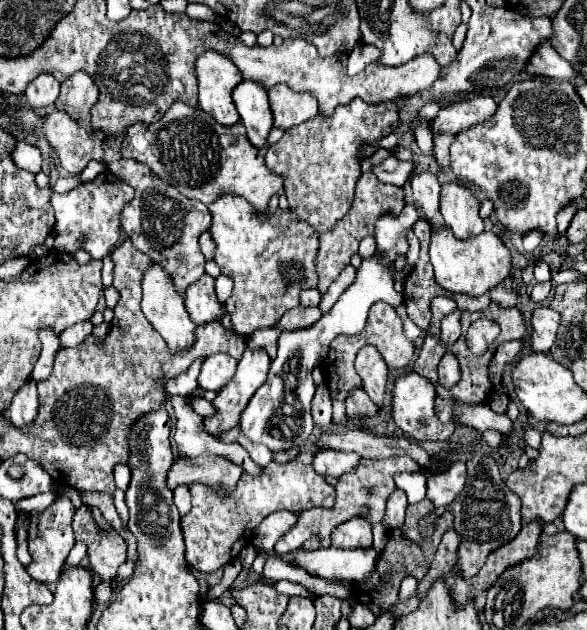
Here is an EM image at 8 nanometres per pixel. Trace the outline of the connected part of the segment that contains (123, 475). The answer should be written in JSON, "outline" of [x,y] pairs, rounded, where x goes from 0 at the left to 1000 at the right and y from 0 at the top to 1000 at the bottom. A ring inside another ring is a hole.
{"outline":[[[204,735],[204,738],[198,738],[198,744],[194,744],[194,760],[198,760],[198,773],[201,776],[208,776],[208,779],[215,779],[218,776],[218,763],[221,763],[221,744],[218,744],[218,738],[211,735]]]}

